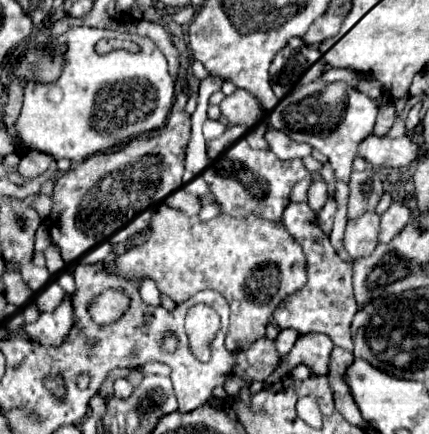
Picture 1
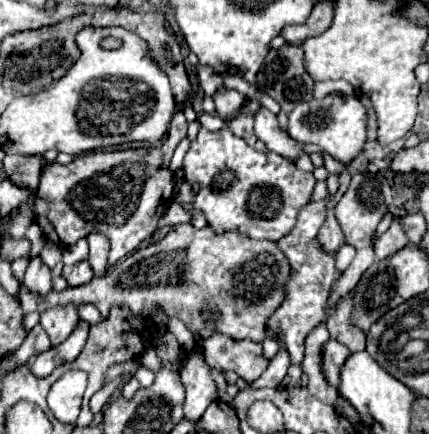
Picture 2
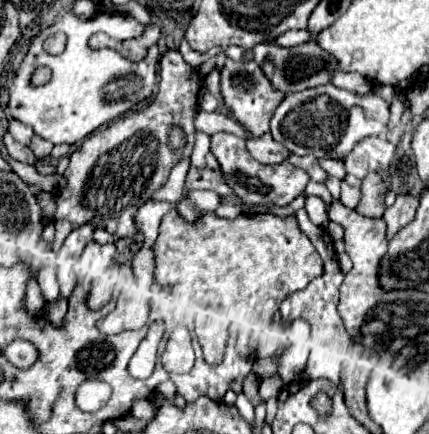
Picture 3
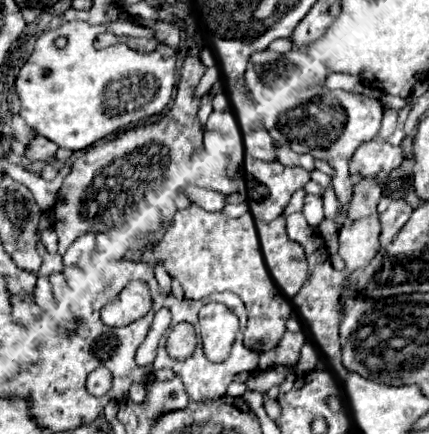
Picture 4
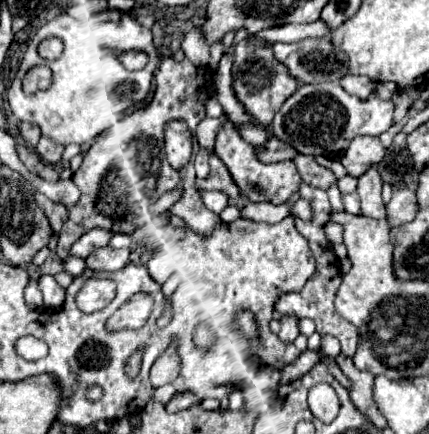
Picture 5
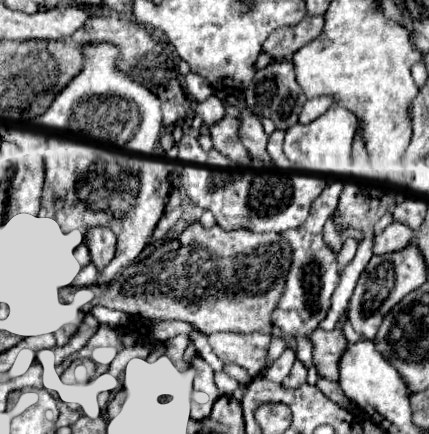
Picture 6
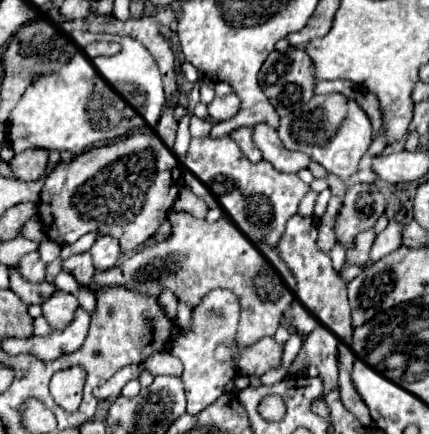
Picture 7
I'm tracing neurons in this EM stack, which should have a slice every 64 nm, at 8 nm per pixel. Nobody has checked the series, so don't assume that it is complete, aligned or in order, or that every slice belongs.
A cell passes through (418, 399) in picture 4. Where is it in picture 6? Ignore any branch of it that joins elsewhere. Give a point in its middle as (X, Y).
(366, 378)

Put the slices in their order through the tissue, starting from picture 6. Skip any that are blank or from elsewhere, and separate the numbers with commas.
6, 2, 7, 1, 4, 3, 5

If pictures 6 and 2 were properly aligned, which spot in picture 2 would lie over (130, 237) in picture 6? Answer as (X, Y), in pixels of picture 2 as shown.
(124, 238)

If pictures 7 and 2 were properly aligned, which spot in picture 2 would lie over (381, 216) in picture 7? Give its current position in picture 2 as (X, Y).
(388, 204)

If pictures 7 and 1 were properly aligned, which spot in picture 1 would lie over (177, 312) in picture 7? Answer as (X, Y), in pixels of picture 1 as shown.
(166, 315)

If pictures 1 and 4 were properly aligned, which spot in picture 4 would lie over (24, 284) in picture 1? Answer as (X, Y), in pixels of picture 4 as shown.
(18, 272)

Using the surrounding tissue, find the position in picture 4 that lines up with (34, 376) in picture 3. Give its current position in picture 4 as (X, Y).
(49, 362)

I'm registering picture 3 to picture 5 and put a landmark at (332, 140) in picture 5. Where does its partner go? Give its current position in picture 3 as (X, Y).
(333, 141)

